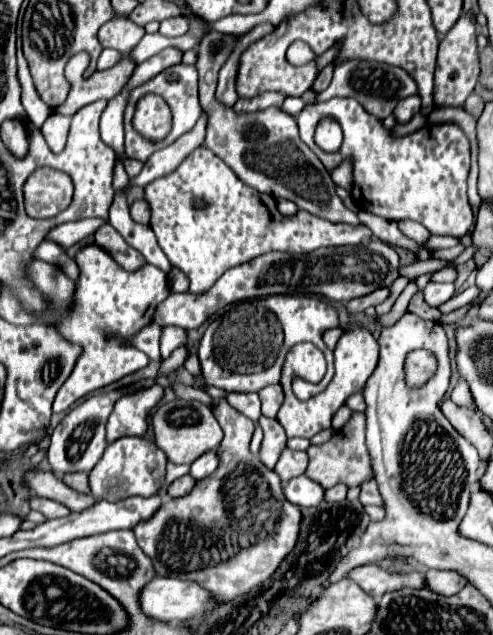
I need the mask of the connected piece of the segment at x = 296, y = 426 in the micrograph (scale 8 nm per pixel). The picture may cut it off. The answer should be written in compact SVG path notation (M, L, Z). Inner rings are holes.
M355 328L355 330L345 332L339 338L337 348L335 348L335 376L333 376L331 384L321 394L309 398L307 402L301 402L301 400L297 400L297 396L292 390L291 352L288 352L285 358L285 368L283 368L283 374L281 374L281 386L283 386L283 392L285 392L285 402L277 412L277 422L285 428L287 438L293 438L293 436L311 438L319 430L331 428L333 414L345 404L345 400L351 394L361 392L365 382L373 374L375 364L377 364L377 354L379 354L379 344L377 344L377 340L371 336L371 332L367 328Z

